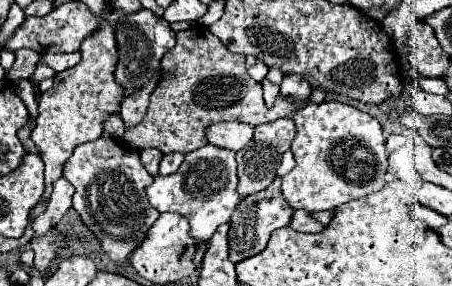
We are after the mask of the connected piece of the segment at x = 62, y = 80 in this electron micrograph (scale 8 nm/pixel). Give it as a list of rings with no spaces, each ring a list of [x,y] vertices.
[[[103,22],[99,30],[81,44],[79,52],[81,52],[81,62],[69,68],[67,72],[55,74],[53,88],[43,92],[39,100],[37,126],[31,138],[39,146],[41,158],[45,162],[43,200],[49,198],[53,180],[63,176],[63,164],[73,154],[75,146],[97,140],[103,134],[103,122],[111,114],[119,114],[119,106],[123,100],[123,86],[115,82],[115,66],[119,54],[115,50],[113,28],[107,22]]]

